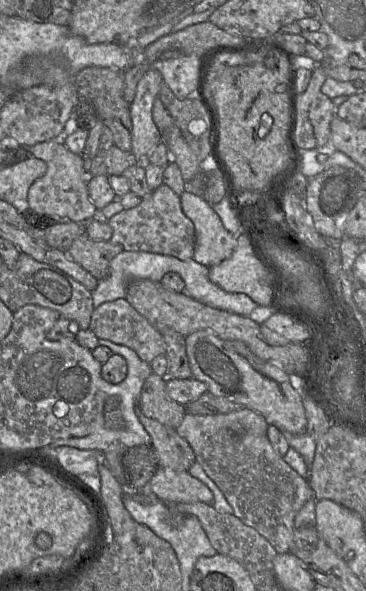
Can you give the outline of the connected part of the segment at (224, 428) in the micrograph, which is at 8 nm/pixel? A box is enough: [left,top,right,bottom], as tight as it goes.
[175,408,314,554]

